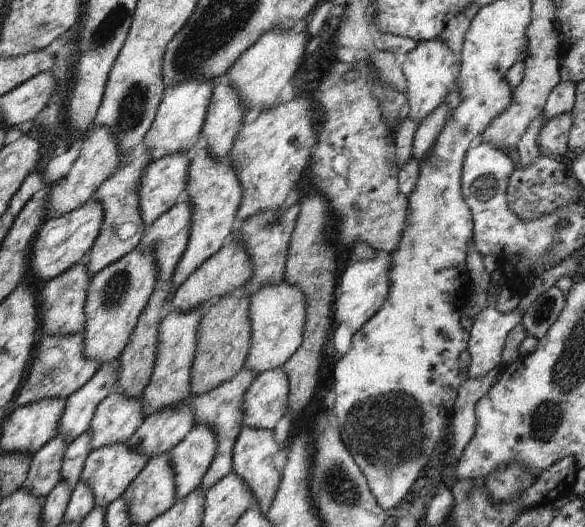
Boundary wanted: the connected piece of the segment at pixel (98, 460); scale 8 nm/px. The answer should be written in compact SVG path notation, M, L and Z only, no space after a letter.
M127 443L109 444L109 446L97 448L97 450L92 450L89 453L83 470L81 470L80 481L85 482L93 490L95 506L105 508L111 502L121 498L126 488L130 486L134 478L143 470L149 459L146 454L137 454L134 449L129 450Z

